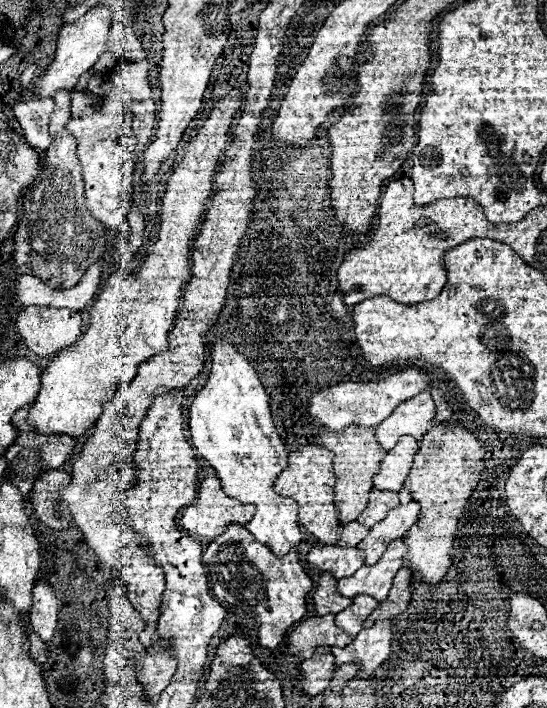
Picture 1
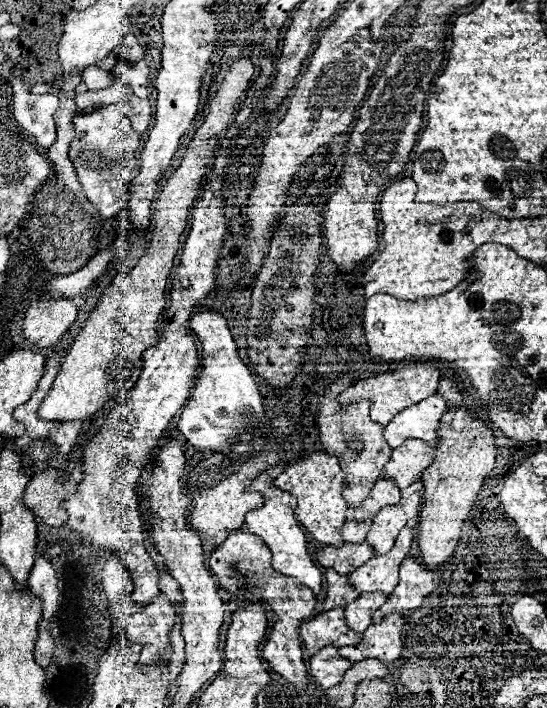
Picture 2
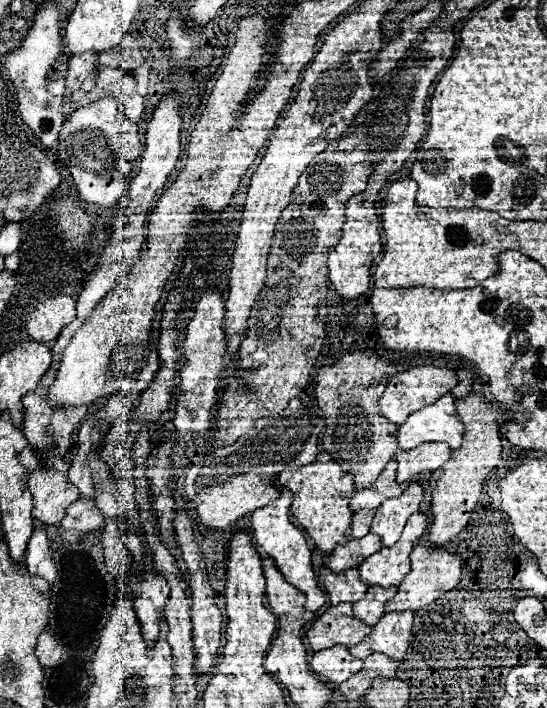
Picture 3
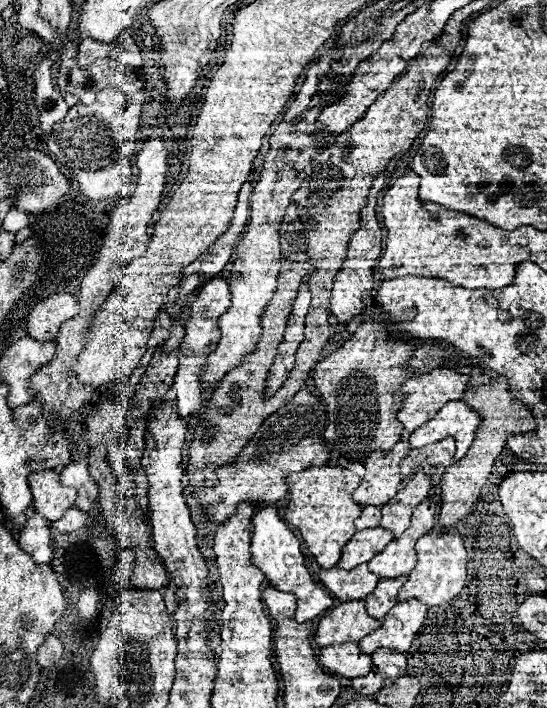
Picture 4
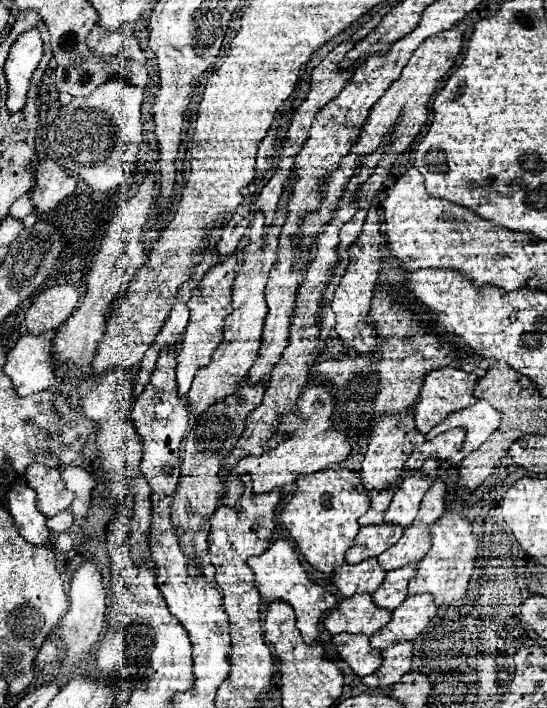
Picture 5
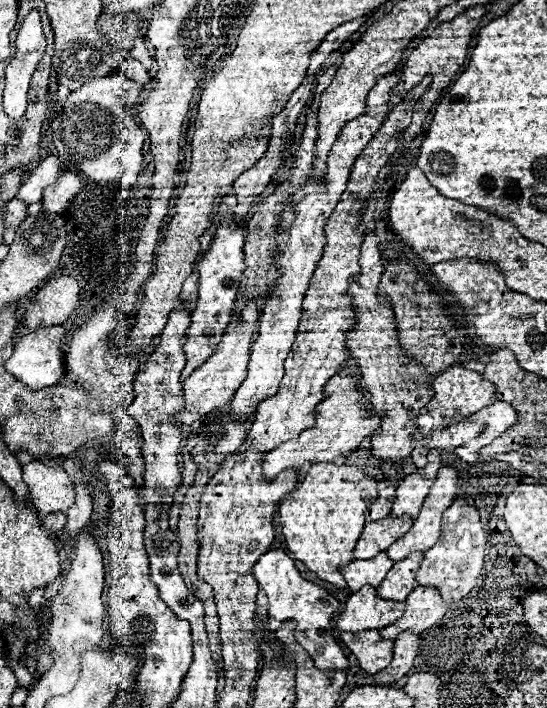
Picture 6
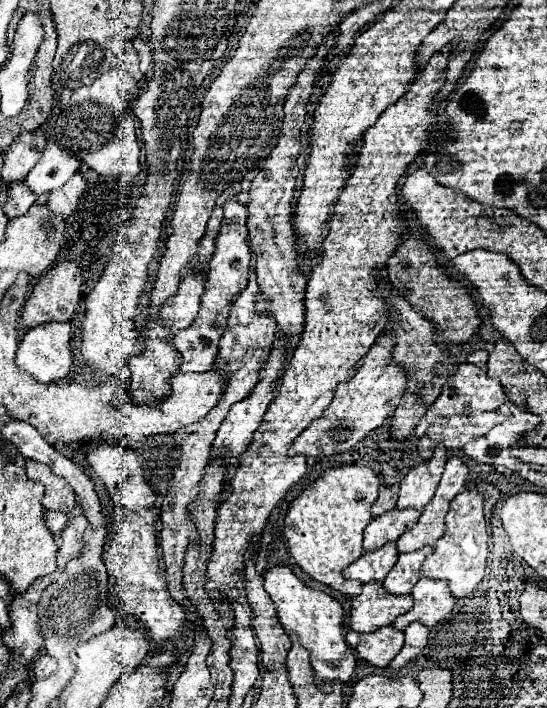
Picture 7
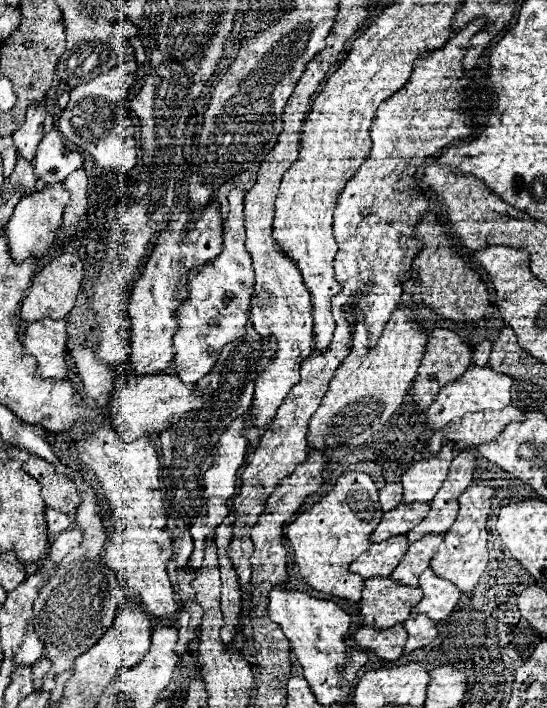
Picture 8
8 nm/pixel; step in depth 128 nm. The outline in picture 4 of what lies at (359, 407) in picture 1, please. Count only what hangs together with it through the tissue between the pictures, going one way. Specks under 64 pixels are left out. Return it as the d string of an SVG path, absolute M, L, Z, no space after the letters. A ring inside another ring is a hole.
M434 368L434 370L426 372L426 374L408 378L400 386L400 394L404 396L404 400L402 400L402 408L398 410L396 418L398 418L398 422L402 422L402 426L404 426L406 432L414 432L428 418L432 418L446 402L462 400L466 388L468 388L468 376L458 374L458 372L450 370L450 368Z

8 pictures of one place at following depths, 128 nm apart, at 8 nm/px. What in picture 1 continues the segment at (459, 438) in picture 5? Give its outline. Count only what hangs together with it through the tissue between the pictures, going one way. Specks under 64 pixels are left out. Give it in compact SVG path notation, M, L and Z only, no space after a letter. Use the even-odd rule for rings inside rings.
M402 436L400 442L380 462L380 470L374 476L374 488L390 492L402 490L402 484L408 476L418 446L418 440L414 440L412 436Z

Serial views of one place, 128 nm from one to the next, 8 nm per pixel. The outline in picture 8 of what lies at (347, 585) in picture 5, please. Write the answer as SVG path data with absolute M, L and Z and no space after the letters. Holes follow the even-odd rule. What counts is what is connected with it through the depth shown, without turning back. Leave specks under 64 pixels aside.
M394 536L386 542L372 544L358 560L354 560L354 564L350 564L350 572L360 574L362 578L390 576L404 558L406 550L408 540L404 536Z

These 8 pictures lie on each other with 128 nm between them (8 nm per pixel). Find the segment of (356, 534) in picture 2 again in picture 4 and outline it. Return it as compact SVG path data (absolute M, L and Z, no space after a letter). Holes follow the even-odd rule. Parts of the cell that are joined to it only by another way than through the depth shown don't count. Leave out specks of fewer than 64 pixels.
M364 506L362 514L356 518L356 530L376 528L380 522L380 506Z

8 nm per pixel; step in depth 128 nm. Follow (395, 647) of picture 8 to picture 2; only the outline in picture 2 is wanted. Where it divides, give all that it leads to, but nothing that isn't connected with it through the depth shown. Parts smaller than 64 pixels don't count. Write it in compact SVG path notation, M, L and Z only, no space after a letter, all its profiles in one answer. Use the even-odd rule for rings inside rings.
M326 646L310 658L310 676L320 688L330 688L342 680L348 666L352 666L352 662L338 656L338 648Z

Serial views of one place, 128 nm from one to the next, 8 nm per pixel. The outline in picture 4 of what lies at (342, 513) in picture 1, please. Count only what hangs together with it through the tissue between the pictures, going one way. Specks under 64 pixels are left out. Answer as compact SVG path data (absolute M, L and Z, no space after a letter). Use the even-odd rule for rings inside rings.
M368 318L356 332L354 336L336 352L332 352L328 358L318 362L314 366L314 384L322 394L322 400L326 404L326 432L324 440L332 448L332 452L342 458L342 460L352 460L352 462L366 462L370 452L374 450L392 450L396 442L402 438L404 426L396 420L396 412L400 410L400 400L394 398L394 392L400 388L400 384L406 378L418 376L428 372L430 368L442 366L442 346L440 344L428 344L420 346L418 342L408 342L398 338L396 334L390 334L388 328L384 326L382 318Z

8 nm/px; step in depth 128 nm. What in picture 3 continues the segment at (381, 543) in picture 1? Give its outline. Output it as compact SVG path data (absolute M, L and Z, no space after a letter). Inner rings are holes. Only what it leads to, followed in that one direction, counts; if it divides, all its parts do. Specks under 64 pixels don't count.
M410 484L406 488L406 492L402 492L398 498L386 500L378 506L370 532L380 536L382 544L386 548L392 546L400 538L406 520L414 512L418 512L420 504L422 504L422 486L420 484Z

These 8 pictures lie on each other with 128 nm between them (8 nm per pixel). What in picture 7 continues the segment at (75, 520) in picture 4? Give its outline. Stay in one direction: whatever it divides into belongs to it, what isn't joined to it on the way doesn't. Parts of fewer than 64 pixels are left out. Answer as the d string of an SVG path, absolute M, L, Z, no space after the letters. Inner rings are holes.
M46 510L44 512L44 520L46 520L48 530L52 530L52 532L60 532L68 524L68 516L64 512L50 512L50 510Z

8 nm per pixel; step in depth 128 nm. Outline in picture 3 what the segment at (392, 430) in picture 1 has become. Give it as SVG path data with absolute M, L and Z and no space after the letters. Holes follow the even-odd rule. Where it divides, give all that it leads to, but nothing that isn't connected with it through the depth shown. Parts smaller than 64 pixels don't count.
M446 394L438 402L424 406L410 414L404 424L398 426L398 446L410 450L422 442L446 442L456 450L462 442L464 426L454 414L452 395Z

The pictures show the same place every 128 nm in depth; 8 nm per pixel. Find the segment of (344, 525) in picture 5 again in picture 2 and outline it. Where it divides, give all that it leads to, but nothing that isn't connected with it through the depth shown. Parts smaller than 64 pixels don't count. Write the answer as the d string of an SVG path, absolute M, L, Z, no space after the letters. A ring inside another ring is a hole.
M312 452L306 458L300 458L292 462L276 480L276 488L290 492L296 496L298 506L294 508L294 514L298 522L324 546L340 546L342 542L342 526L346 522L346 500L342 498L342 484L344 474L338 466L338 458L330 456L326 452Z

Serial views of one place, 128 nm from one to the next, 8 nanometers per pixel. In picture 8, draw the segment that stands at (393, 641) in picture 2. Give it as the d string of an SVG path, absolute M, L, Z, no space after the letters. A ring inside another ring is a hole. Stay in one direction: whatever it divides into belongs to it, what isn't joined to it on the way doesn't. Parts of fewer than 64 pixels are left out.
M426 568L424 574L420 574L418 586L422 588L424 596L418 602L418 606L414 606L412 616L426 614L428 618L432 618L436 622L448 618L448 614L452 614L452 610L456 608L456 604L462 596L462 592L452 582L438 578L430 568Z

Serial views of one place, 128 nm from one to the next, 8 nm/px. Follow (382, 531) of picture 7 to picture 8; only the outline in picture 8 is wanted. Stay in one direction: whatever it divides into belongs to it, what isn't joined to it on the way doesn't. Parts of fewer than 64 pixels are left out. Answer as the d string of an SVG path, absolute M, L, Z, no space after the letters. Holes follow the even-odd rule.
M412 502L412 504L400 504L394 510L386 512L378 528L370 534L370 542L382 542L386 538L406 534L412 530L418 522L422 522L428 514L430 506L426 502Z

